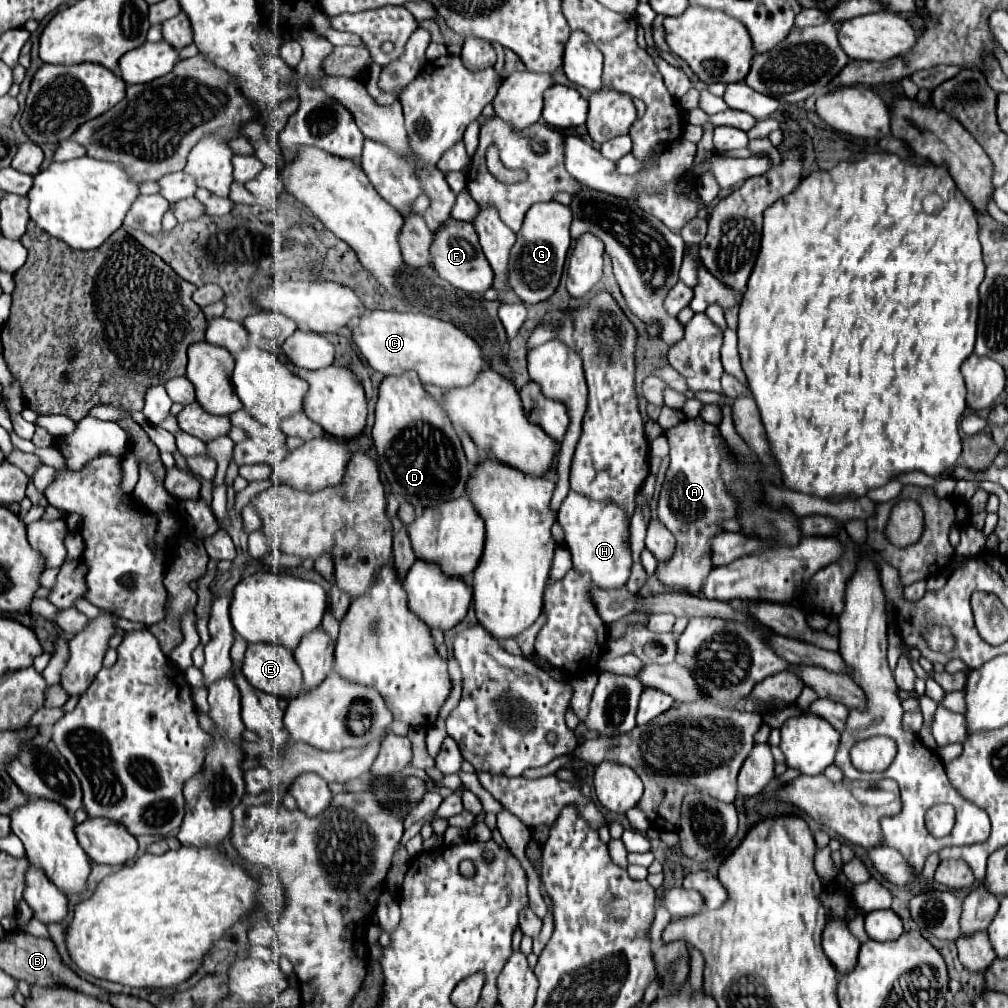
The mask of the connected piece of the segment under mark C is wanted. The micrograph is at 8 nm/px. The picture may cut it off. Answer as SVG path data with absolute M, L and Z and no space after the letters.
M372 310L360 318L360 324L352 326L352 338L368 364L384 376L402 376L414 370L422 384L436 384L446 390L470 386L470 382L490 368L478 342L454 324L422 312Z

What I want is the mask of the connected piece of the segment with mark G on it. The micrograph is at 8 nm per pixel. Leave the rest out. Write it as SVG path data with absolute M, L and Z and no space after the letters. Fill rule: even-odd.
M540 202L526 212L522 228L516 232L516 242L510 248L510 264L506 276L512 292L522 302L526 304L544 302L558 288L564 268L564 258L572 240L570 222L572 222L570 208L560 202Z

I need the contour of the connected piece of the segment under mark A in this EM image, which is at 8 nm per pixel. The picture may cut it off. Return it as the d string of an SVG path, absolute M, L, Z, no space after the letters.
M690 418L666 432L670 444L670 468L660 492L658 518L676 536L678 552L670 562L660 562L656 576L662 584L698 594L706 576L714 568L710 540L724 532L720 522L736 516L736 502L728 494L720 476L720 462L730 454L722 442L720 430L702 418Z

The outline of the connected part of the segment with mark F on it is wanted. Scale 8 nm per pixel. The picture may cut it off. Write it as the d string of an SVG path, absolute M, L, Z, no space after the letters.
M454 218L446 220L446 224L442 224L438 232L434 232L434 240L430 246L430 262L440 274L440 278L448 280L452 286L460 290L484 294L488 288L492 288L494 272L486 262L482 248L478 246L478 236L474 234L474 228L470 222L462 222Z

